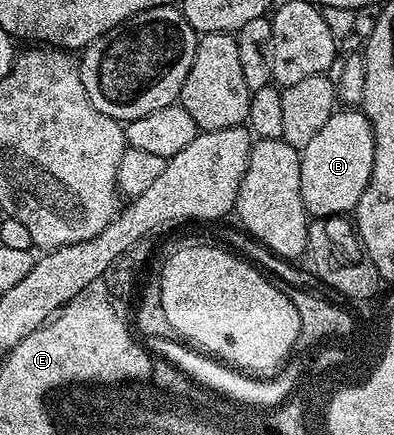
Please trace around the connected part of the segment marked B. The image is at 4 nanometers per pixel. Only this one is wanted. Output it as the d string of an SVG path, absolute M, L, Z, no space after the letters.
M355 107L340 108L317 131L316 137L301 151L301 199L305 203L308 214L312 218L338 217L350 214L357 207L361 195L371 178L373 171L373 155L375 154L375 139L371 136L371 124L367 117Z

